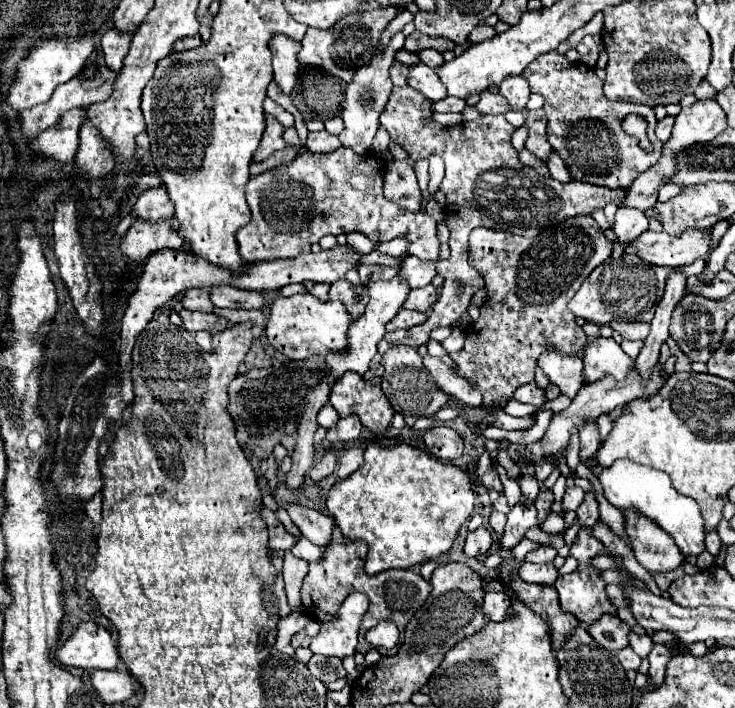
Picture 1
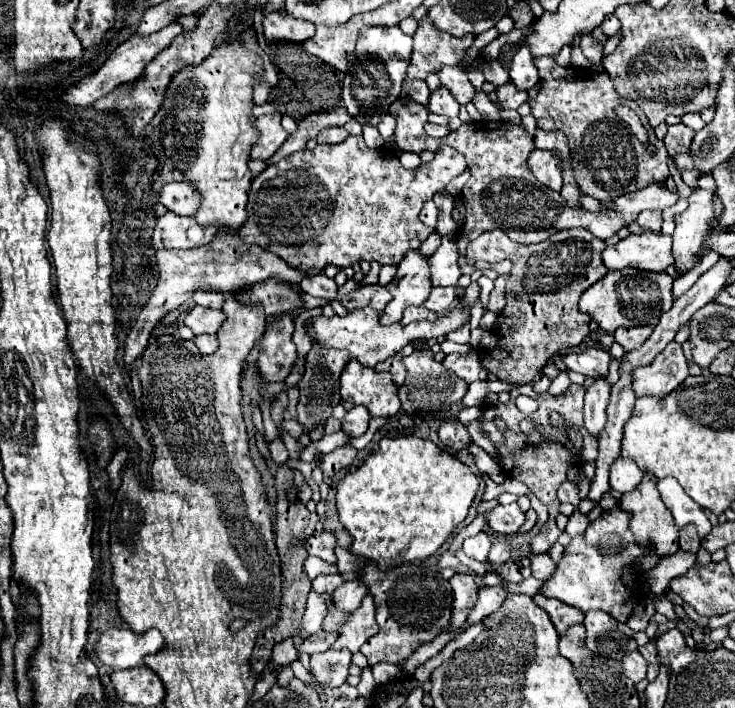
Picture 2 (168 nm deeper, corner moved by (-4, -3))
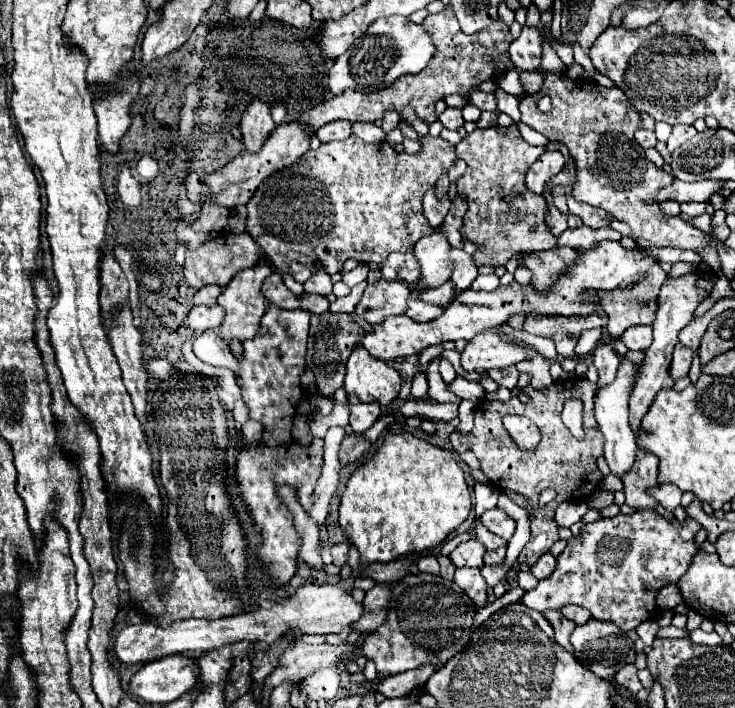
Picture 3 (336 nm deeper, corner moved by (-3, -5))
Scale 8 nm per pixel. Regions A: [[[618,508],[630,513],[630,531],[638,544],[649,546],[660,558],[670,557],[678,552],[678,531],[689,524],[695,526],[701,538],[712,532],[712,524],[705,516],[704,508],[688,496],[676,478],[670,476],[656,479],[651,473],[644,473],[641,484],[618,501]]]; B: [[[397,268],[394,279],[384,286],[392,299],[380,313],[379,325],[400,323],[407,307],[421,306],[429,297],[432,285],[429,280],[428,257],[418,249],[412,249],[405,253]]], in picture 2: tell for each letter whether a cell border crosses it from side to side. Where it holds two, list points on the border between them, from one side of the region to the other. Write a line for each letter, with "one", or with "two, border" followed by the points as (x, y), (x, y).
A: two, border (656, 479), (655, 487), (662, 502), (671, 514), (674, 526), (678, 530)
B: one

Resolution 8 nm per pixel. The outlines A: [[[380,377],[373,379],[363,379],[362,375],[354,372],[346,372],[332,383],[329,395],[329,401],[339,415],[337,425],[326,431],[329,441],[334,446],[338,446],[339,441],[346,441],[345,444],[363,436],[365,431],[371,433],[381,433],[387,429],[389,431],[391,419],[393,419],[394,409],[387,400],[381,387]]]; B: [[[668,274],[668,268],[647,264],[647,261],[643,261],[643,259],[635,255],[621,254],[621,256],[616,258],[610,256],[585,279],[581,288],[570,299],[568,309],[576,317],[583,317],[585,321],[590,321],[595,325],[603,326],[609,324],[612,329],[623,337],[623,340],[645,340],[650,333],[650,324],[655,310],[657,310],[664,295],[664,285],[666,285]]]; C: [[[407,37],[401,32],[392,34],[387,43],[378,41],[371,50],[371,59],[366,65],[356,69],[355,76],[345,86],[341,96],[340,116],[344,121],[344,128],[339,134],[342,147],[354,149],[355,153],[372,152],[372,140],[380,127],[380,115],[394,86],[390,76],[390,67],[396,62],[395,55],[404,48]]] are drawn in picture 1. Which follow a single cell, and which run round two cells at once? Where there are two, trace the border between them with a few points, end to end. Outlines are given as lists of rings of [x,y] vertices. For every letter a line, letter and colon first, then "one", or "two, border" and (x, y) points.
A: two, border (340, 418), (353, 413), (358, 417), (365, 430)
B: two, border (607, 323), (610, 320), (618, 320), (643, 321), (649, 324)
C: one

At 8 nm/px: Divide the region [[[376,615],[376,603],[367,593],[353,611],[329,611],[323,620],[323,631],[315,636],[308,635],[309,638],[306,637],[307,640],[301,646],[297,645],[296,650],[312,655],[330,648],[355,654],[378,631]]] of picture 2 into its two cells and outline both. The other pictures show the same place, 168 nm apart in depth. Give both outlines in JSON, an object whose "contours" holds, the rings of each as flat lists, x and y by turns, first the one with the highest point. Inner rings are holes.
{"contours":[[[369,593,353,611,329,611,323,620,322,630,337,634,330,650,348,650,352,654,359,652,361,646,378,631,376,615,376,603]],[[324,631,316,633,315,636,308,635,307,640,301,644,297,645,298,653,309,652,309,655,315,654,315,652,324,652,331,647,331,643,337,639,337,634,335,633,324,633]]]}

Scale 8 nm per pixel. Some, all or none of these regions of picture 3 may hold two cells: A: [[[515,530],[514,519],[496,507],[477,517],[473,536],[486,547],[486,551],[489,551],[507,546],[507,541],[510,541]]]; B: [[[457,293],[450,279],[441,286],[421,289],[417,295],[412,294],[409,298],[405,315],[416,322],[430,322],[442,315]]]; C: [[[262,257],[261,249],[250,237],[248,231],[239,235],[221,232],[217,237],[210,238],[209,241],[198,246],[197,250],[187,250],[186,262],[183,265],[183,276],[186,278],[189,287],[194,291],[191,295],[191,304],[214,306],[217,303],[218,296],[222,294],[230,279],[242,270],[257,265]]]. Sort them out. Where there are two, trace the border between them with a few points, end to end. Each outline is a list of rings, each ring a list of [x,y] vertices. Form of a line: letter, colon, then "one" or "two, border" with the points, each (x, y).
A: two, border (481, 517), (480, 521), (491, 532), (506, 541)
B: two, border (418, 294), (421, 299), (444, 307)
C: two, border (223, 287), (221, 285), (209, 284), (194, 291)

